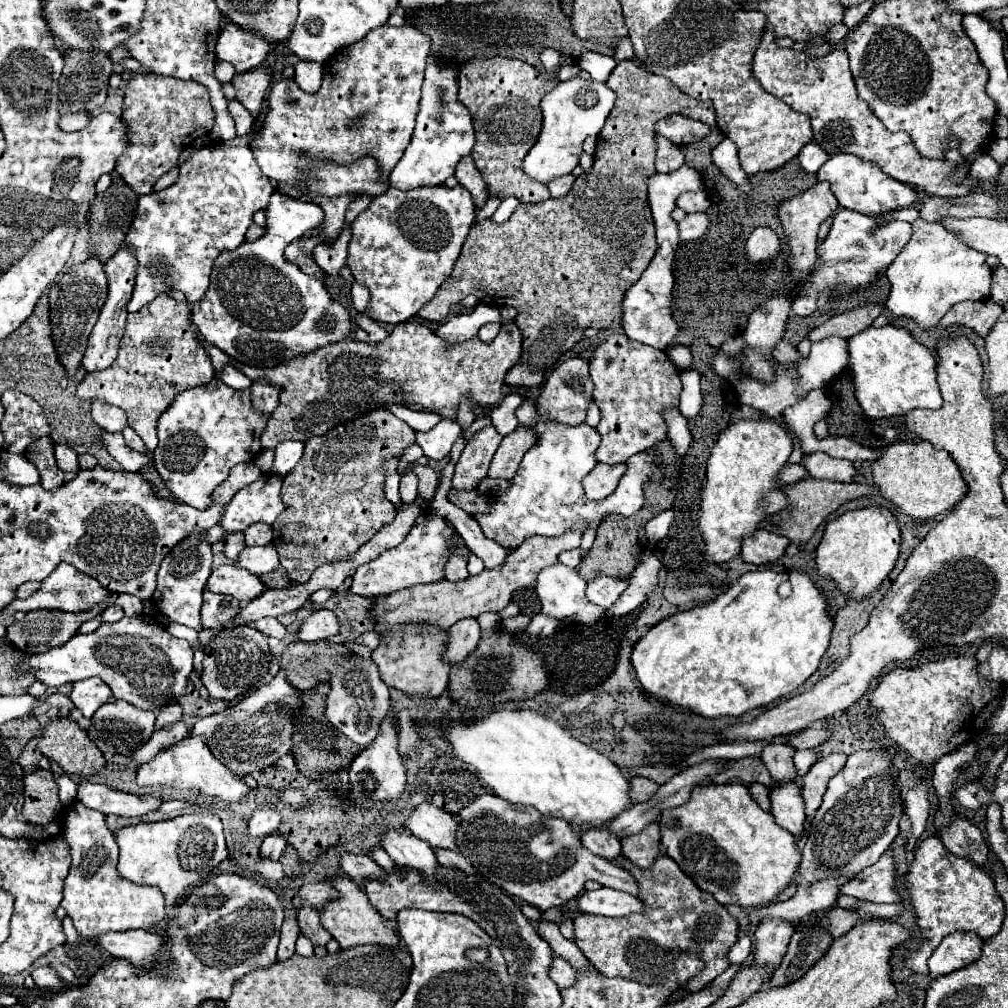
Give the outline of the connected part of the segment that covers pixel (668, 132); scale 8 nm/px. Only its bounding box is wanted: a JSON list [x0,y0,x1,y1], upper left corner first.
[655,114,711,146]

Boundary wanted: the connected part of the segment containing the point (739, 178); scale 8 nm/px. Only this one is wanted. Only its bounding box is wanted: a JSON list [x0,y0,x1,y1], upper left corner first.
[713,138,751,196]

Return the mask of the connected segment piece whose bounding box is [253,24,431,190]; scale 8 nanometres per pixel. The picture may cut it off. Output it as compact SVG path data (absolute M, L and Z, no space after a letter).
M379 26L369 32L357 44L343 48L333 58L323 64L323 84L321 90L311 96L295 84L295 80L281 80L269 92L269 110L259 132L259 138L253 140L253 154L263 170L263 174L283 186L301 190L305 176L309 176L311 160L329 160L335 164L353 164L365 156L377 160L381 180L387 180L399 158L403 156L405 148L409 146L415 116L419 112L419 98L421 98L421 84L423 72L429 56L429 38L421 36L417 28L399 26Z

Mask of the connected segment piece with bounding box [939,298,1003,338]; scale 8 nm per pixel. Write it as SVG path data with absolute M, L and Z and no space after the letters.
M991 298L983 302L961 302L947 316L943 316L939 326L941 328L949 328L953 324L967 326L985 338L1001 314L1003 306L995 304Z

